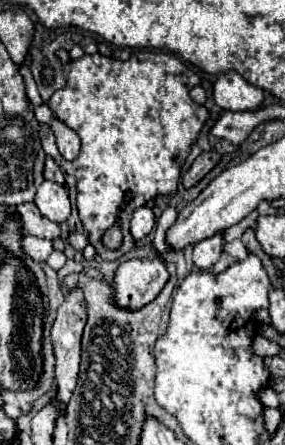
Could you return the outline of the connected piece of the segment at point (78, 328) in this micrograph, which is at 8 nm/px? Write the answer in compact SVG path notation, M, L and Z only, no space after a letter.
M74 287L66 301L58 309L58 317L52 325L52 343L56 355L56 399L68 403L78 379L80 365L80 339L86 325L86 307L82 299L82 289Z

